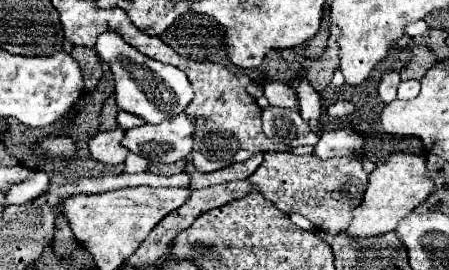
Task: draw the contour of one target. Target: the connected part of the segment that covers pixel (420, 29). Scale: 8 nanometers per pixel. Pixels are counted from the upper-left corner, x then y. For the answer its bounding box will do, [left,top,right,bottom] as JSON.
[404,20,430,37]

